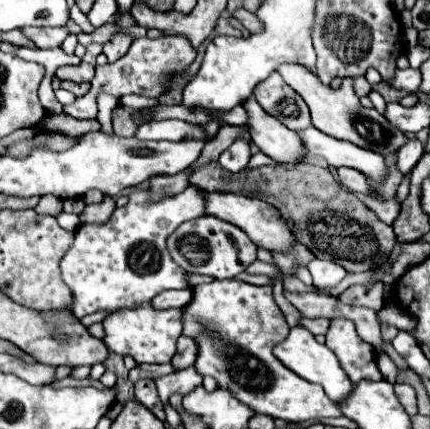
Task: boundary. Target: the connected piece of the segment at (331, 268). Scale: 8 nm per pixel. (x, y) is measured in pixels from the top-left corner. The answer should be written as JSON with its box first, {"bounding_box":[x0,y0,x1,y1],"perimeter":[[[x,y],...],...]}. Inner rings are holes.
{"bounding_box":[308,260,346,286],"perimeter":[[[312,260],[308,264],[308,270],[314,279],[314,286],[336,286],[346,276],[346,270],[342,270],[342,266],[328,260]]]}

